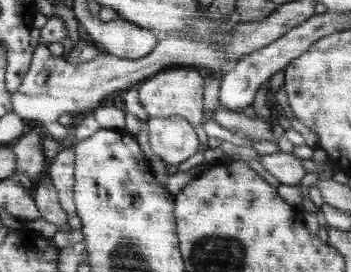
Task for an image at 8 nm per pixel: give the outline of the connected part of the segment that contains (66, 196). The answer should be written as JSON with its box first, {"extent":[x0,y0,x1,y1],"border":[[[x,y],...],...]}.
{"extent":[47,142,77,218],"border":[[[70,142],[64,144],[60,153],[51,160],[47,175],[51,177],[57,191],[61,208],[72,218],[77,215],[73,200],[73,185],[75,184],[75,151]]]}

